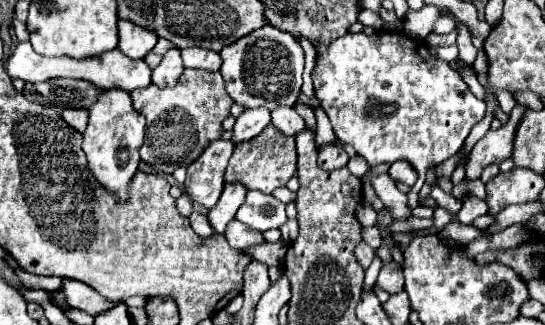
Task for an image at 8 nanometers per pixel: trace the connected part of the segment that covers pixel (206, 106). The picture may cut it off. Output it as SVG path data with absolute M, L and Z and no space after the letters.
M184 70L174 88L158 88L150 84L132 90L134 108L146 118L146 138L140 156L160 174L172 174L180 166L190 166L212 140L222 138L222 120L230 116L234 100L226 92L220 72Z

